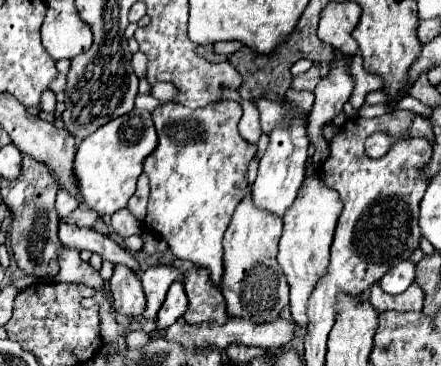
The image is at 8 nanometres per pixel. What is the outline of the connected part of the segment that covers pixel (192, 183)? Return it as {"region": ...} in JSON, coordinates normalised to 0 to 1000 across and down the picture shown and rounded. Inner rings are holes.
{"region":[[[515,273],[447,301],[406,290],[401,279],[370,279],[342,306],[351,355],[361,366],[361,399],[342,415],[342,426],[324,437],[324,470],[342,492],[342,536],[329,617],[347,639],[379,656],[388,689],[401,705],[429,710],[442,727],[465,727],[478,743],[488,776],[501,770],[506,749],[506,634],[528,590],[528,574],[560,530],[560,454],[583,410],[578,393],[560,393],[537,361],[546,311],[546,290],[537,279]]]}

